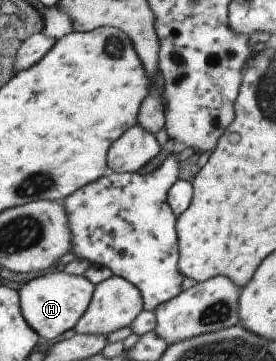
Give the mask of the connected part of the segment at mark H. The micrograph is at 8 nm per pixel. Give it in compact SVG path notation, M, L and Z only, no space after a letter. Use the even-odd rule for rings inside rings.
M49 270L26 282L18 290L19 308L25 322L35 334L45 340L59 338L65 330L75 326L91 300L94 285L83 275L70 275Z

